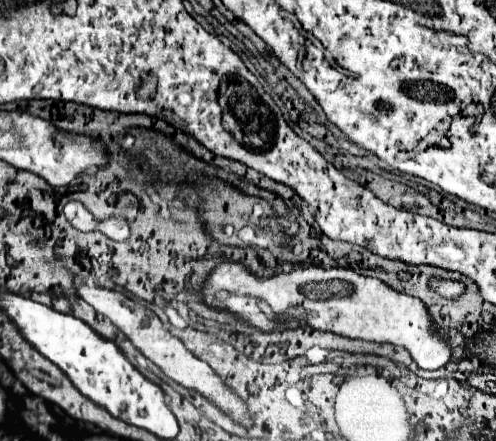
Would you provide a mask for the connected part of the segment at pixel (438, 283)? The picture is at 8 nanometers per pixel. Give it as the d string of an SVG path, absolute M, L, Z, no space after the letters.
M432 278L432 288L436 288L442 296L450 296L450 298L456 298L462 290L464 290L464 286L462 286L462 282L452 282L452 280L436 280L436 278Z

